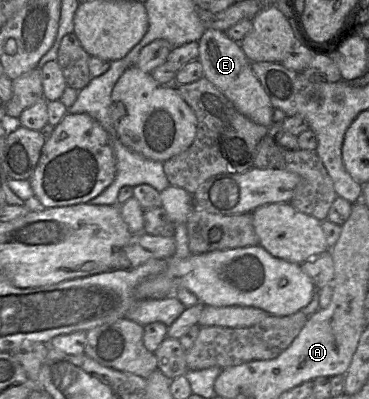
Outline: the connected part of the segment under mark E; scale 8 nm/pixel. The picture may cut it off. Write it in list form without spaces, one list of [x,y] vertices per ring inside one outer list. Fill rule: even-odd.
[[[207,28],[199,40],[198,59],[202,64],[204,77],[225,95],[241,114],[267,128],[273,124],[275,108],[238,42],[231,40],[225,31]]]

